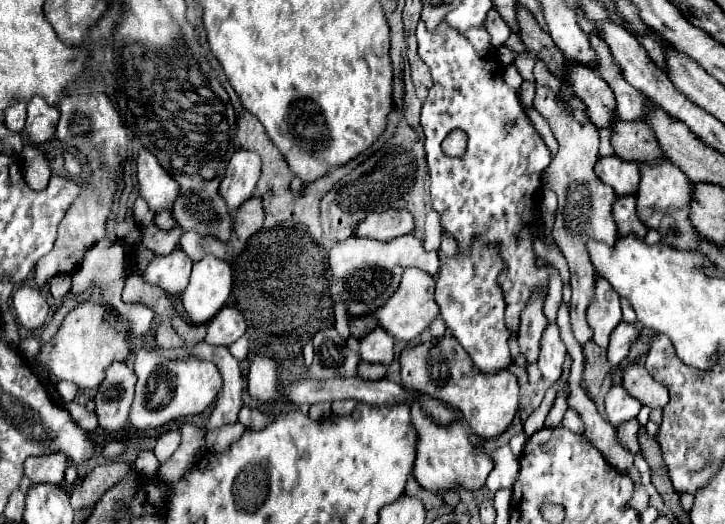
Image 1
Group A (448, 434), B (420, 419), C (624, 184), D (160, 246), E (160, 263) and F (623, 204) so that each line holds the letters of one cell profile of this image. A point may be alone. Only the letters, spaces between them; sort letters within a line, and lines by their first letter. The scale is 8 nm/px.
A B
C
D
E
F

